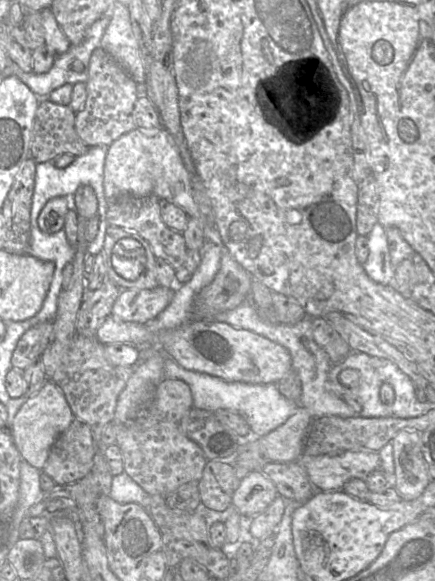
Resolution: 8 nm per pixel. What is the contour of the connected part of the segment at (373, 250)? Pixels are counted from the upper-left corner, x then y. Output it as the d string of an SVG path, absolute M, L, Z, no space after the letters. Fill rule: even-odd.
M376 223L367 236L369 256L362 264L370 279L382 285L391 285L395 270L391 265L386 229Z

